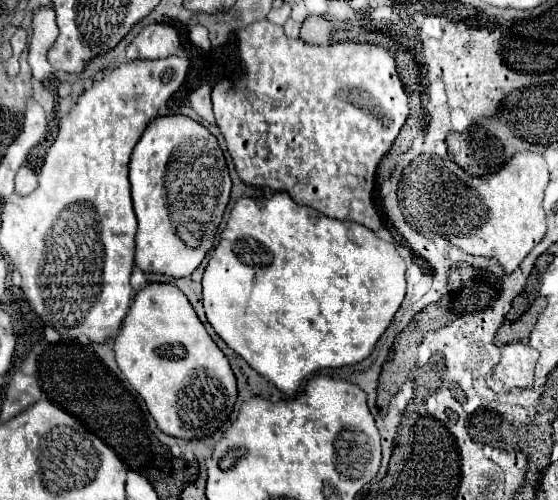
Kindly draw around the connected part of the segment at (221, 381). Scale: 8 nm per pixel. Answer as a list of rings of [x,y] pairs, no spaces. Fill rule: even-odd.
[[[149,284],[135,294],[115,340],[115,356],[161,432],[197,440],[209,438],[229,422],[237,400],[235,374],[177,286]]]

